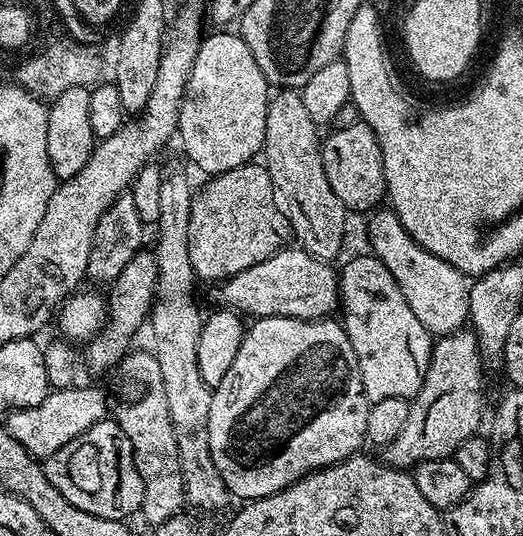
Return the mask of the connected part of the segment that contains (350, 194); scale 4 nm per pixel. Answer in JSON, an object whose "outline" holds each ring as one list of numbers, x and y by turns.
{"outline":[[365,122,350,124,350,128,332,130,323,139,320,151,322,164,326,168,326,180,330,180,330,188,334,188,334,196,342,200,349,211,368,210,379,207,386,198,384,185,384,157,378,144,378,136]]}

